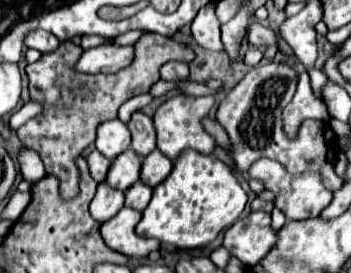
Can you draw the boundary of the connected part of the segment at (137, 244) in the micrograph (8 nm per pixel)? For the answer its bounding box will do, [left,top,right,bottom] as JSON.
[100,207,160,257]

